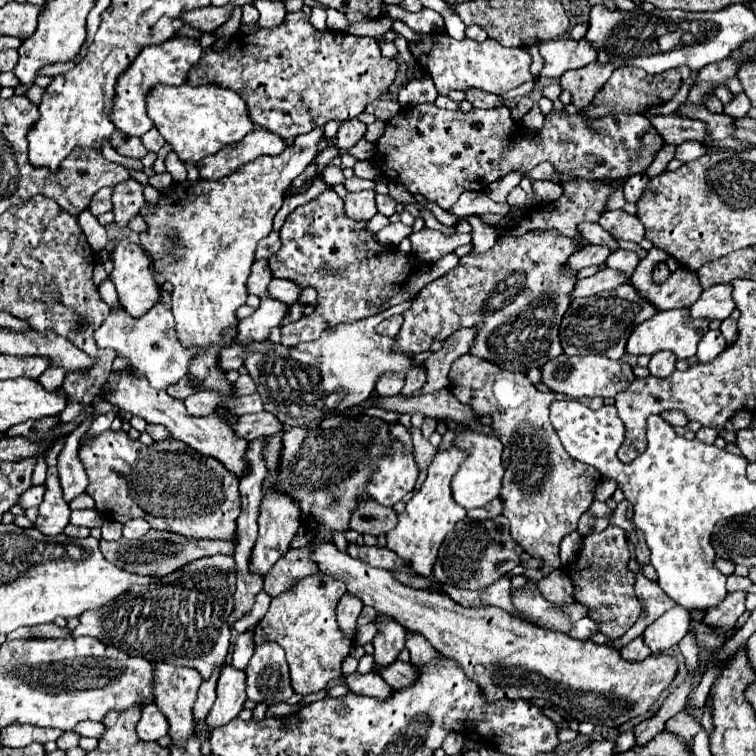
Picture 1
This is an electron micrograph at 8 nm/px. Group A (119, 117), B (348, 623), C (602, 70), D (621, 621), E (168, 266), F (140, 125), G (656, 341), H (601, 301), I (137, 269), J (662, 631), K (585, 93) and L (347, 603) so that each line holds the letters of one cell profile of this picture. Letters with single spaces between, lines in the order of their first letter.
A F
B L
C K
D
E
G
H
I
J

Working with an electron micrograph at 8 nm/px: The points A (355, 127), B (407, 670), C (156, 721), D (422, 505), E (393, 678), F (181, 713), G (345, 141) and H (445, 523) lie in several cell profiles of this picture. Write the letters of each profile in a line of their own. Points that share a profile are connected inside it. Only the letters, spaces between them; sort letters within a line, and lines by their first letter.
A G
B E
C
D H
F

